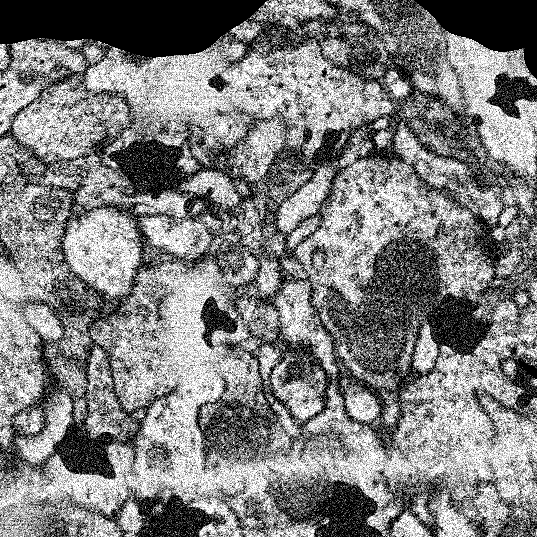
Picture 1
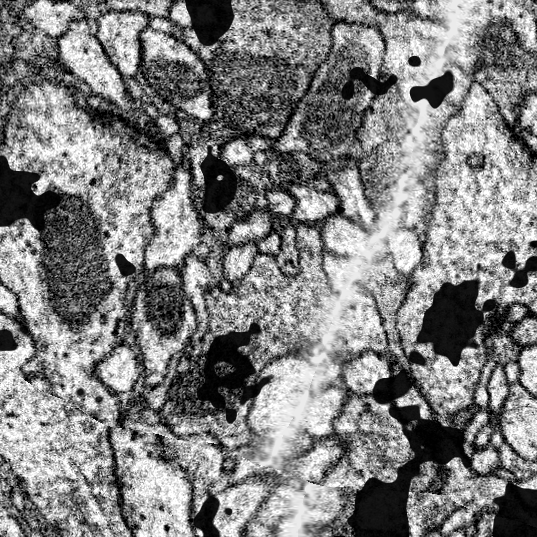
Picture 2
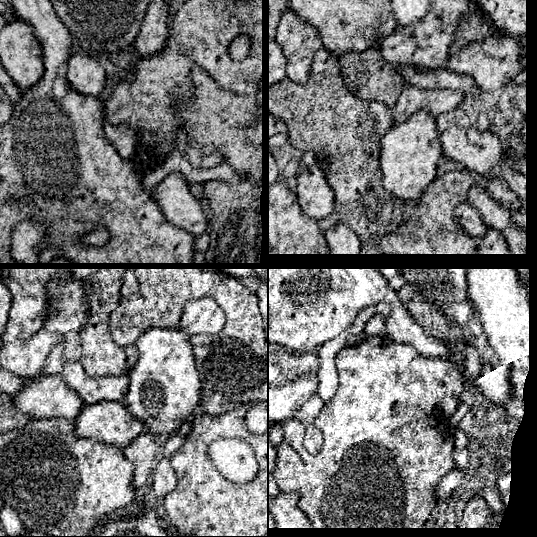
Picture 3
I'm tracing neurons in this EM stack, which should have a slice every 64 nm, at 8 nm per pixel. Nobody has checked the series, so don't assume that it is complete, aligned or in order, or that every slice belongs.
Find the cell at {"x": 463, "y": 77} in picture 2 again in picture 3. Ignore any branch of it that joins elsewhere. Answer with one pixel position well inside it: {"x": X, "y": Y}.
{"x": 300, "y": 43}

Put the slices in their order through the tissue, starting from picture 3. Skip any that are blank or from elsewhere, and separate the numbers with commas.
3, 1, 2

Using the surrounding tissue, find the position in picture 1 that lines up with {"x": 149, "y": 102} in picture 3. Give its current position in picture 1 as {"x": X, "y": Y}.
{"x": 431, "y": 421}

